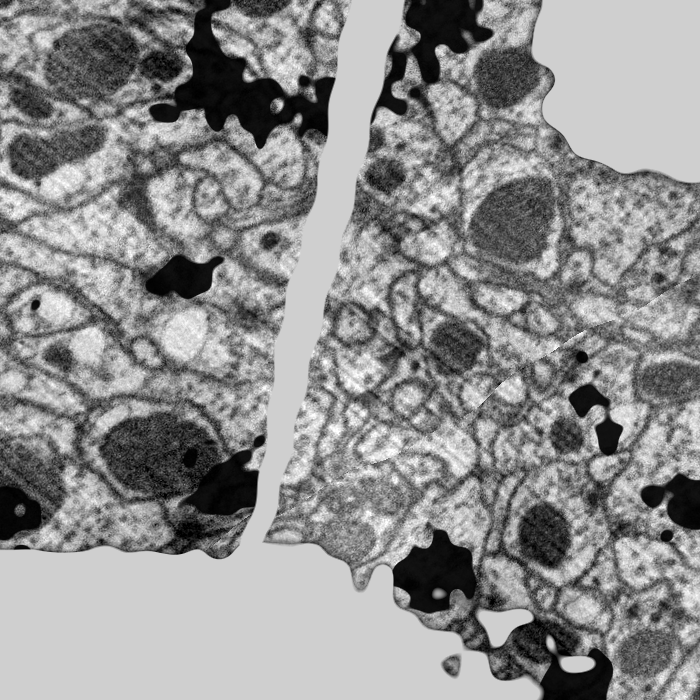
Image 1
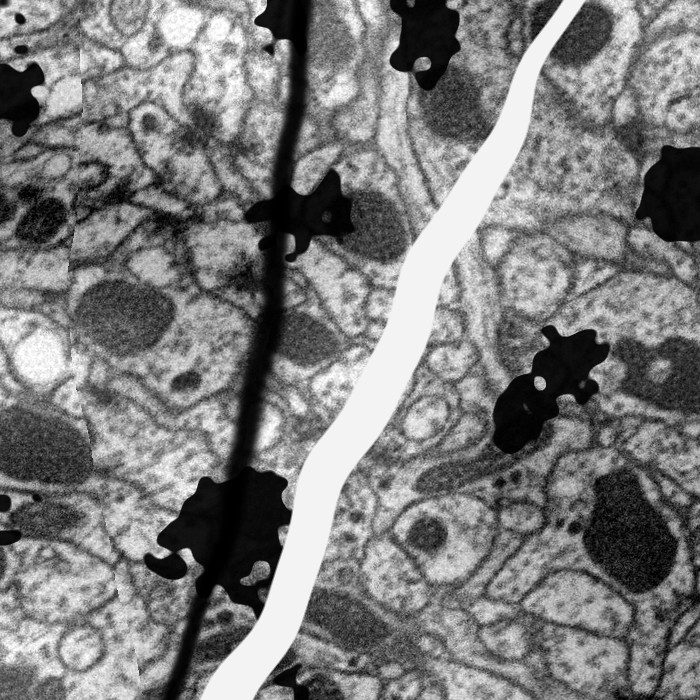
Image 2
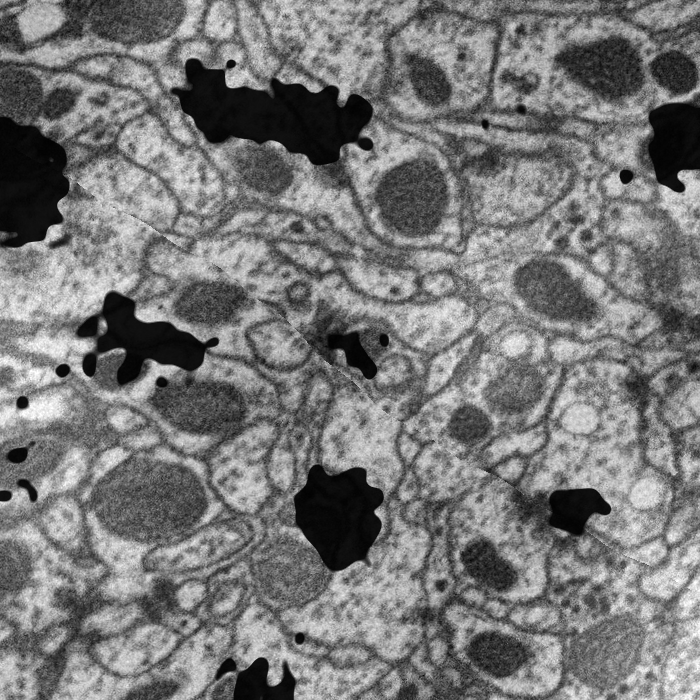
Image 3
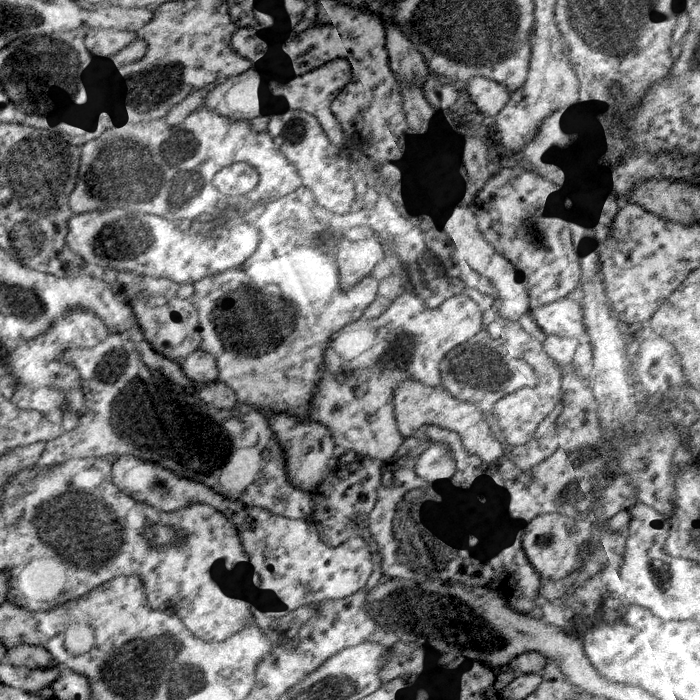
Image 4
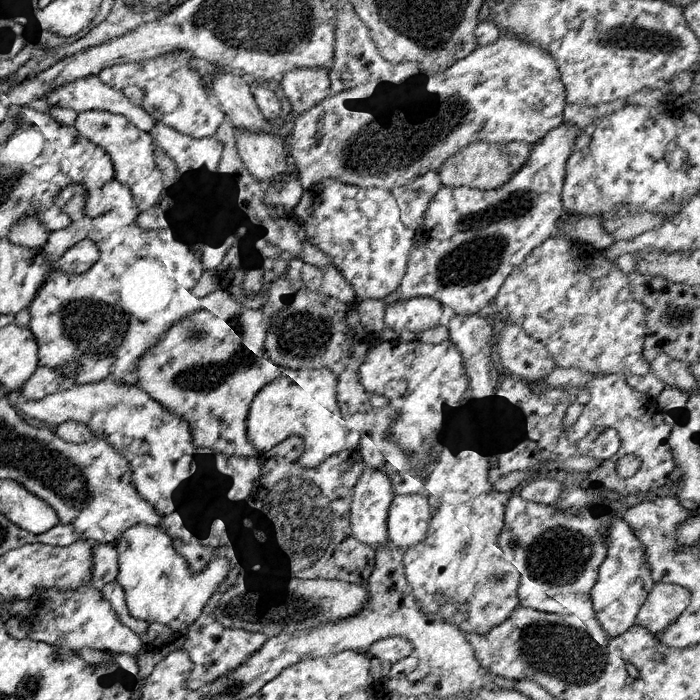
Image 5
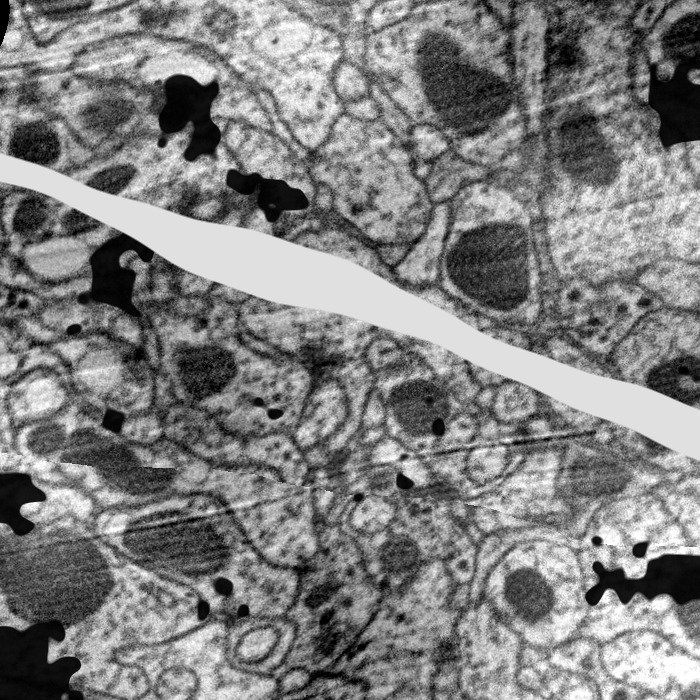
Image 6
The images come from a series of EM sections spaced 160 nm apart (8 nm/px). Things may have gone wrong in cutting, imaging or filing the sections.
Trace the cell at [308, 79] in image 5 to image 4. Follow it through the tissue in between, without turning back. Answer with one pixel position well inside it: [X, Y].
[488, 96]

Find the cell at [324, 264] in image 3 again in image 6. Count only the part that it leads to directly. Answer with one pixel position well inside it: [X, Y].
[421, 267]

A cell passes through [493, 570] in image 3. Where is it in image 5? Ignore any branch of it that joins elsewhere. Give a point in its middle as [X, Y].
[407, 522]

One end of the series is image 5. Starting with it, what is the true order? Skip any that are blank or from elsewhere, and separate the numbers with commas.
5, 4, 2, 6, 1, 3

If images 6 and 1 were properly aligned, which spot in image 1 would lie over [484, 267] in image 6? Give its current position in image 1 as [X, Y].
[499, 228]

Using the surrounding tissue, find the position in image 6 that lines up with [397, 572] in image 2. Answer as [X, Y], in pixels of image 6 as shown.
[491, 615]

